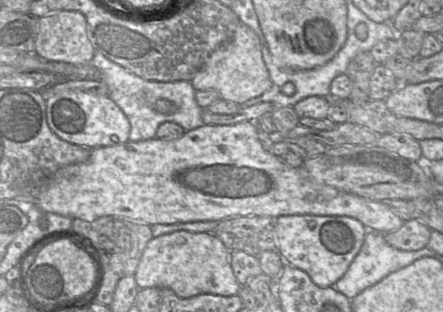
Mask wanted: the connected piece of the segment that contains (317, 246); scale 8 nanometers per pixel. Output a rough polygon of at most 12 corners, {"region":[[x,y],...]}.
{"region":[[286,215],[274,238],[286,264],[327,288],[367,231],[346,216]]}

